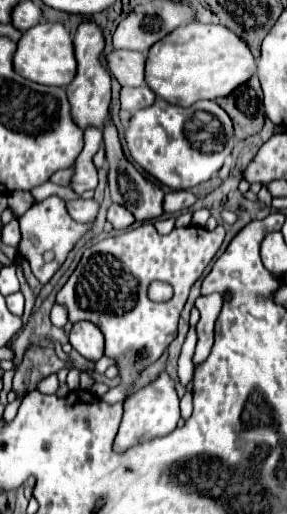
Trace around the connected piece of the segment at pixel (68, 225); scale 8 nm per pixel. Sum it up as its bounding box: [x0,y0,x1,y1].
[17,197,93,285]

